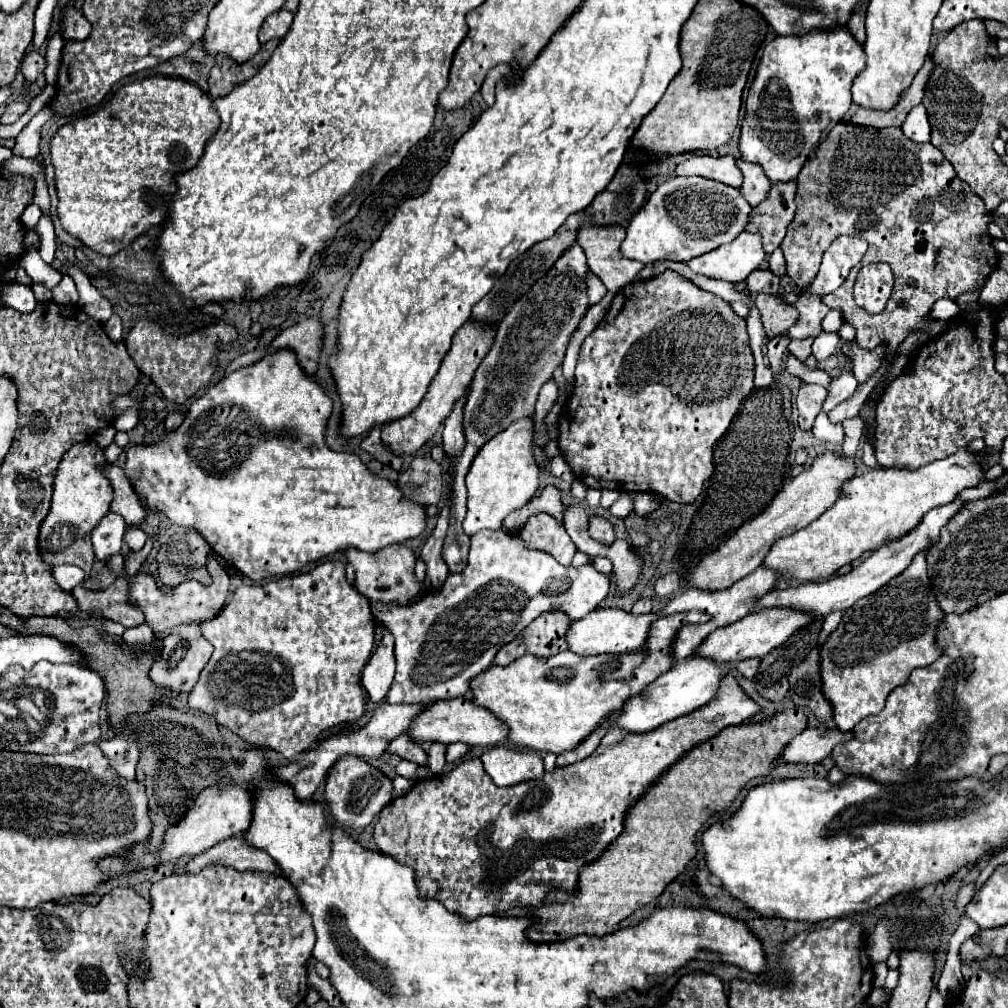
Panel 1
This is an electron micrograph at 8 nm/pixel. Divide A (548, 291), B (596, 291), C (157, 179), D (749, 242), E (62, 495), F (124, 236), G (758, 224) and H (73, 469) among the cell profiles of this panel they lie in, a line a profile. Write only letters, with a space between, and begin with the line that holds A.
A
B
C F
D
E H
G

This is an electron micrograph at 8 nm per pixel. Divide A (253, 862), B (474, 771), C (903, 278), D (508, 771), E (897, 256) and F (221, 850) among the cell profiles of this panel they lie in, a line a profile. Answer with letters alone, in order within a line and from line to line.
A F
B
C E
D

